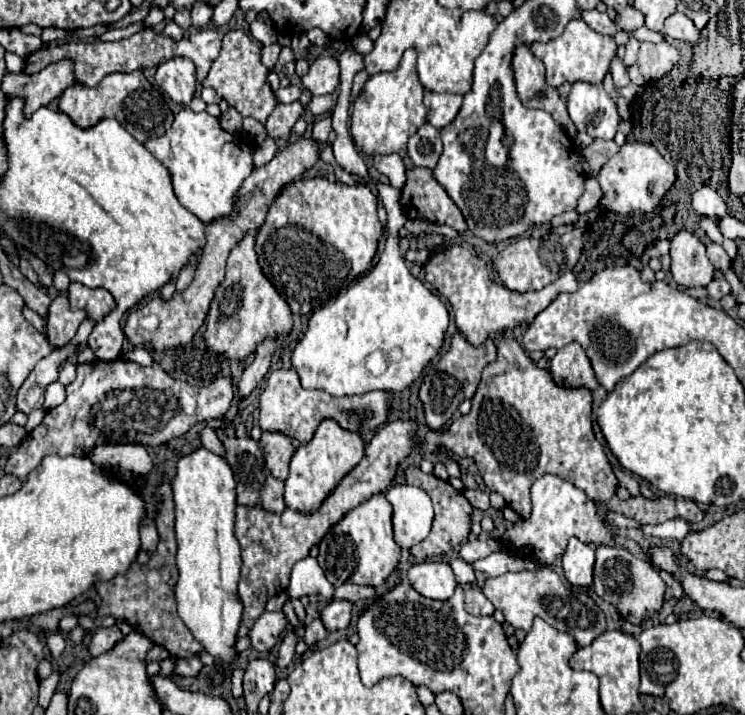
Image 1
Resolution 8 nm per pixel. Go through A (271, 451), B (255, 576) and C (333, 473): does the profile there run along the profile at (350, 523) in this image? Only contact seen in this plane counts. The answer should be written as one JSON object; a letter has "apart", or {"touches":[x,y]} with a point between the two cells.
{"A":"apart","B":{"touches":[348,512]},"C":"apart"}

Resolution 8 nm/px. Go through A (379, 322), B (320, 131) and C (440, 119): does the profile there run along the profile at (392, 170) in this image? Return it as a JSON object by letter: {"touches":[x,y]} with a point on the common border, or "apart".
{"A":{"touches":[394,188]},"B":"apart","C":"apart"}

